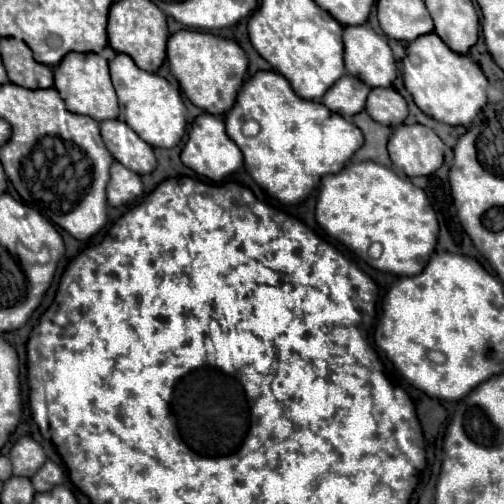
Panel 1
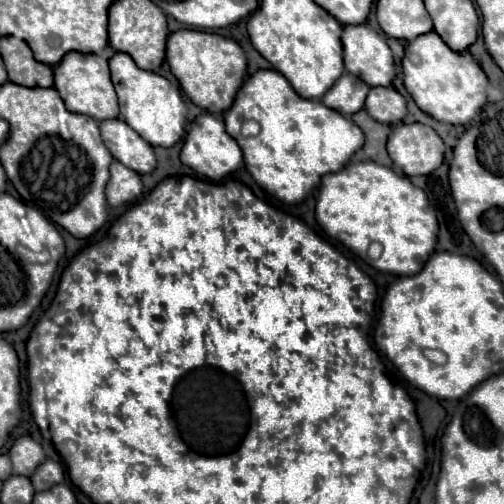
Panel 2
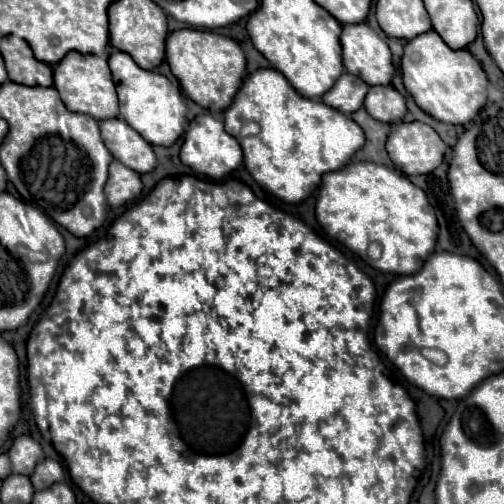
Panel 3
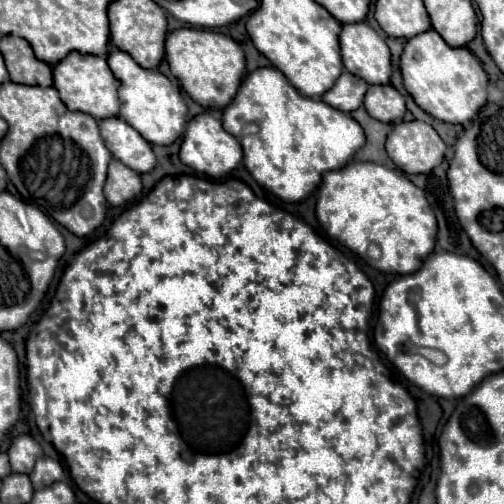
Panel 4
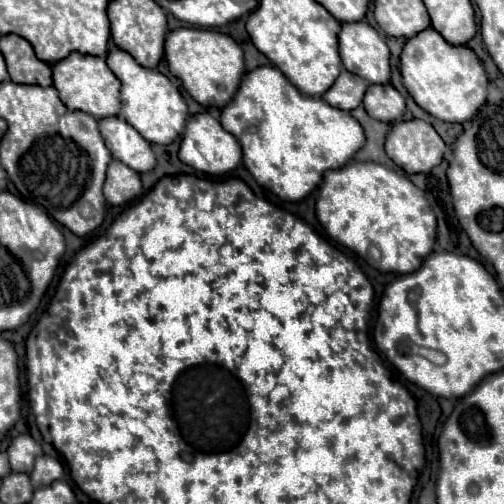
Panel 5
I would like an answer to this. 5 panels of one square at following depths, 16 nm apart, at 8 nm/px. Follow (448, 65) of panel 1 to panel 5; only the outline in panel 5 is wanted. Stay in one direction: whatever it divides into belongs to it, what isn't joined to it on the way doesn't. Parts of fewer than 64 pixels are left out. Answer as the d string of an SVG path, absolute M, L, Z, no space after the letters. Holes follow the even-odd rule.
M434 28L408 38L400 54L402 82L416 104L442 122L466 122L486 102L488 76L476 52L468 46L448 44Z

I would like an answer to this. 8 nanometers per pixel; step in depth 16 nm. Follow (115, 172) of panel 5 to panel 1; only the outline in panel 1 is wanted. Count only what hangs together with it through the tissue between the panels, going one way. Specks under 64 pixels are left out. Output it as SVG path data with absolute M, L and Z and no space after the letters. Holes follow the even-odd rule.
M114 160L110 166L110 182L106 186L108 204L124 206L124 204L136 202L142 196L142 192L144 192L144 186L140 176Z

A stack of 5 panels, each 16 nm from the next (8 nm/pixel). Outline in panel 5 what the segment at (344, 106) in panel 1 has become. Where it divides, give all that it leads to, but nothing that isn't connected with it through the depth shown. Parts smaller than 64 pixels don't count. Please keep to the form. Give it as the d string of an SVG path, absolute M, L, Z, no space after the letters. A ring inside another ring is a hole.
M342 70L340 76L334 80L334 84L322 94L322 98L336 108L352 110L362 104L364 92L368 88L366 80L360 80L360 76L352 76L352 72Z

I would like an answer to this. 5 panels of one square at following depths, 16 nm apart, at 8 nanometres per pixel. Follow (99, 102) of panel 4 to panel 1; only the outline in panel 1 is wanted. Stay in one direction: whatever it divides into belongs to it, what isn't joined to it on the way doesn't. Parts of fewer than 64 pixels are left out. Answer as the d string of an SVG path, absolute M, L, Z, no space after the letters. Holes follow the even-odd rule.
M70 52L64 56L64 60L54 68L54 88L60 92L66 108L74 114L84 114L98 122L118 116L118 98L110 80L108 60L98 54Z

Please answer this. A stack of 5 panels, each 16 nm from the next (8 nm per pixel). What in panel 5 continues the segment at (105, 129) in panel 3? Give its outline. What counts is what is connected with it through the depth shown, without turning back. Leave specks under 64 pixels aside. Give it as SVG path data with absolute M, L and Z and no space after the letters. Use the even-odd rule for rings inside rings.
M112 116L98 120L100 134L114 158L136 172L148 172L156 164L150 142L146 142L124 118Z

